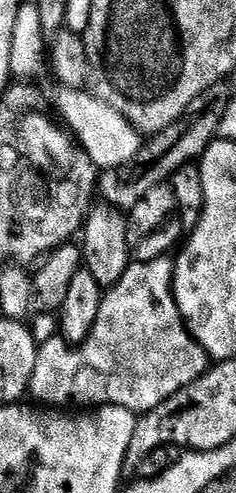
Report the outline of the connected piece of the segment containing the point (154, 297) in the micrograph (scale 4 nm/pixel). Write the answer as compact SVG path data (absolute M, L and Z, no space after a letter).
M163 255L155 256L150 261L135 260L124 271L124 275L120 279L120 283L116 283L111 289L105 290L102 302L100 303L100 311L96 315L96 323L92 323L90 333L78 344L71 344L65 337L55 335L47 341L43 340L38 347L36 355L36 371L32 371L32 379L30 380L29 396L35 397L38 402L46 407L97 407L100 405L119 405L128 411L132 411L135 415L141 415L152 411L156 407L160 407L160 403L164 403L172 395L176 395L184 387L188 387L196 379L200 379L206 374L206 370L211 368L212 362L207 357L205 351L194 342L190 332L182 323L182 316L176 307L174 299L174 261L171 258L162 257Z

